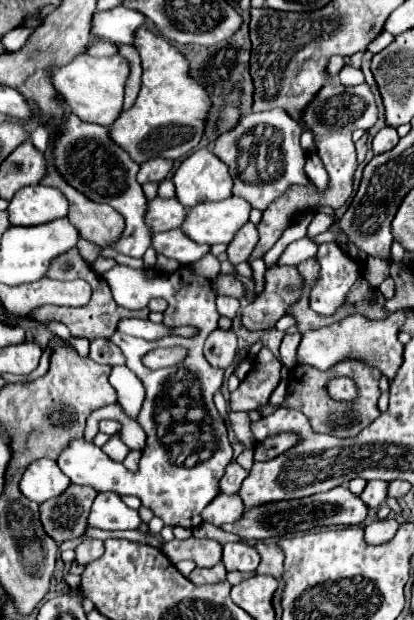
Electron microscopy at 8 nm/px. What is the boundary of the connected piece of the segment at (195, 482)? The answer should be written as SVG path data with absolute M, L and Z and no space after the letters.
M116 332L112 342L120 346L126 356L126 366L146 388L146 400L136 416L136 422L146 432L140 470L136 474L128 472L120 462L112 462L100 448L88 444L86 440L72 440L70 446L58 456L58 466L74 484L92 486L98 492L112 490L118 494L138 496L146 508L164 520L164 524L196 528L202 522L200 512L204 506L220 494L218 480L222 478L226 464L232 460L226 424L218 416L212 400L224 382L224 370L210 368L210 362L202 352L204 338L184 340L168 336L152 342L148 348L186 348L186 358L180 364L160 370L150 370L142 364L140 338Z

